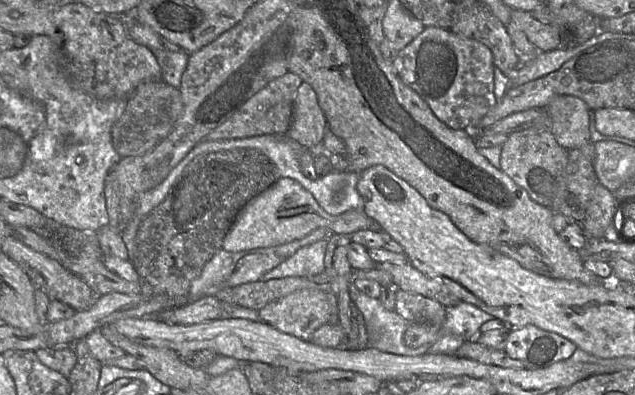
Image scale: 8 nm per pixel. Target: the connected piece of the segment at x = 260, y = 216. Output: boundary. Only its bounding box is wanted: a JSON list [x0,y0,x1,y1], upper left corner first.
[222,177,372,252]

